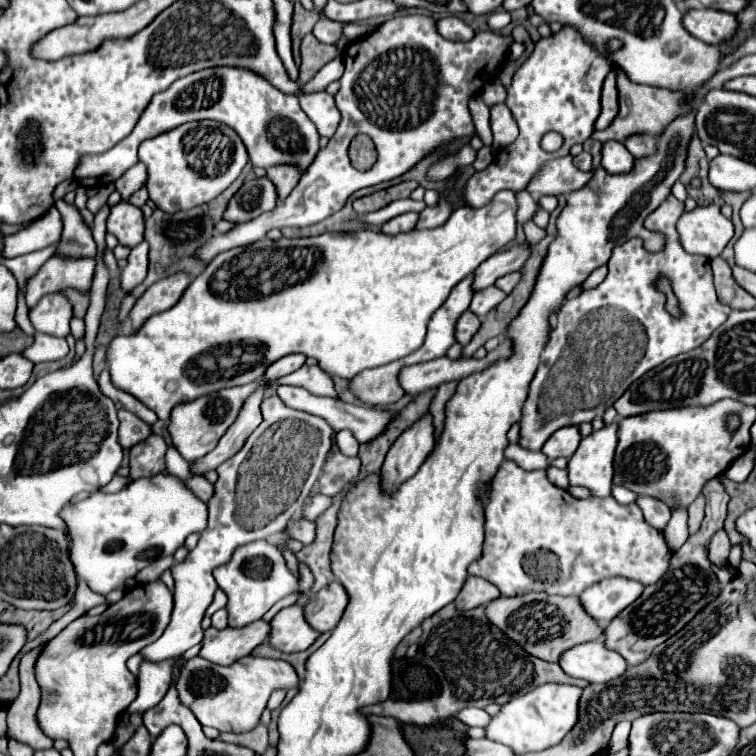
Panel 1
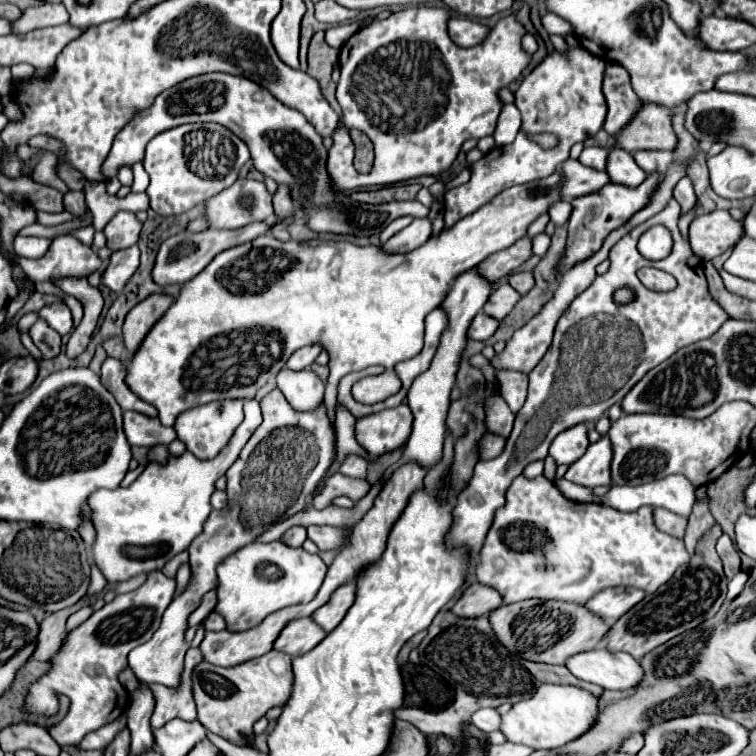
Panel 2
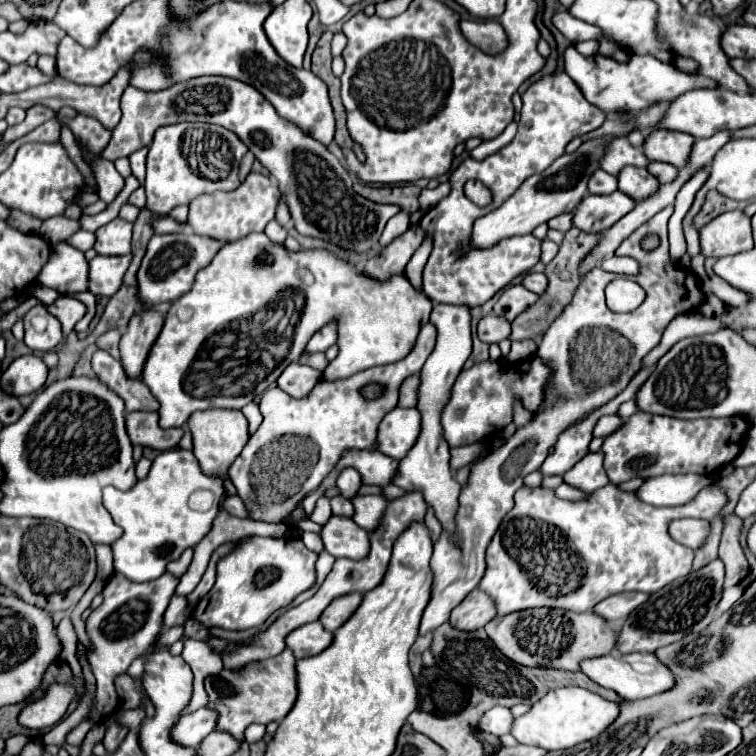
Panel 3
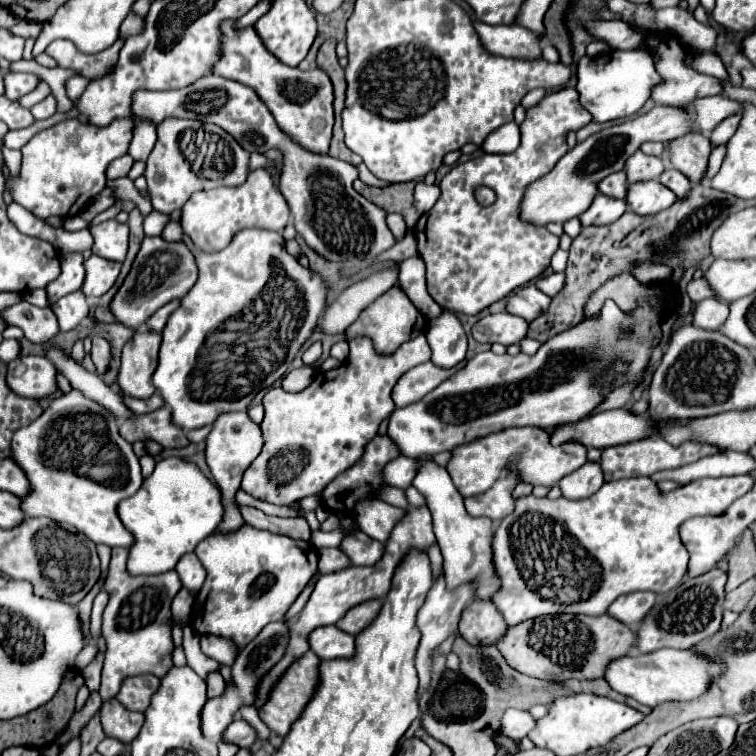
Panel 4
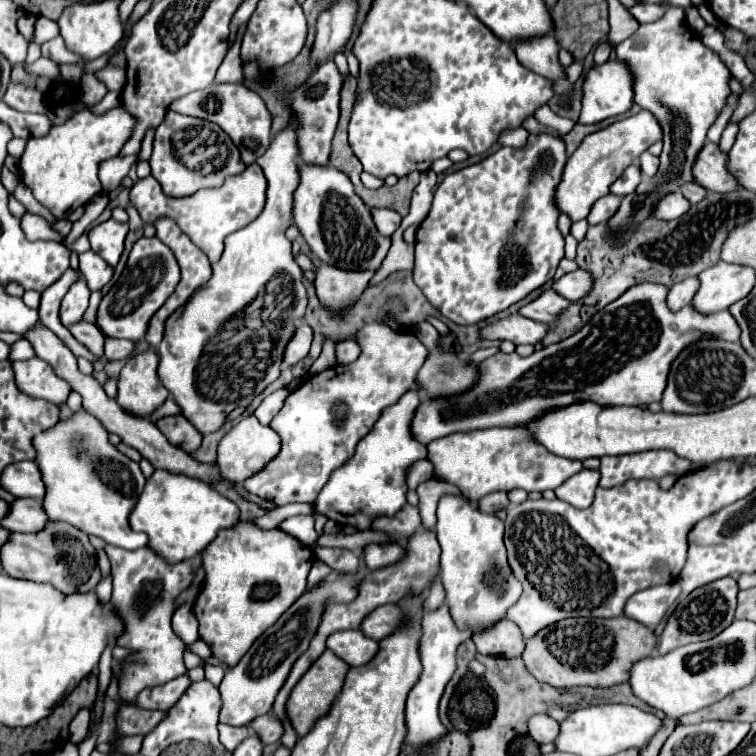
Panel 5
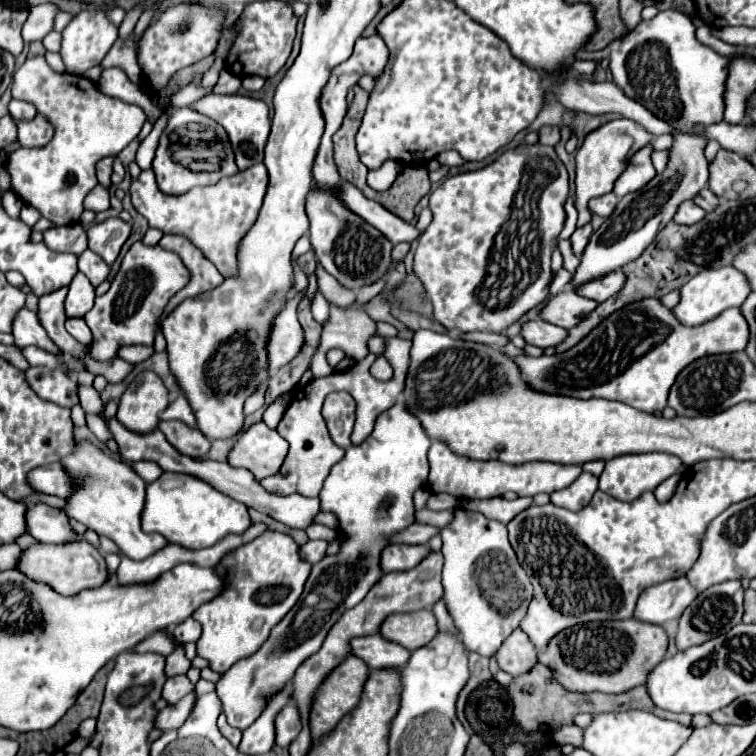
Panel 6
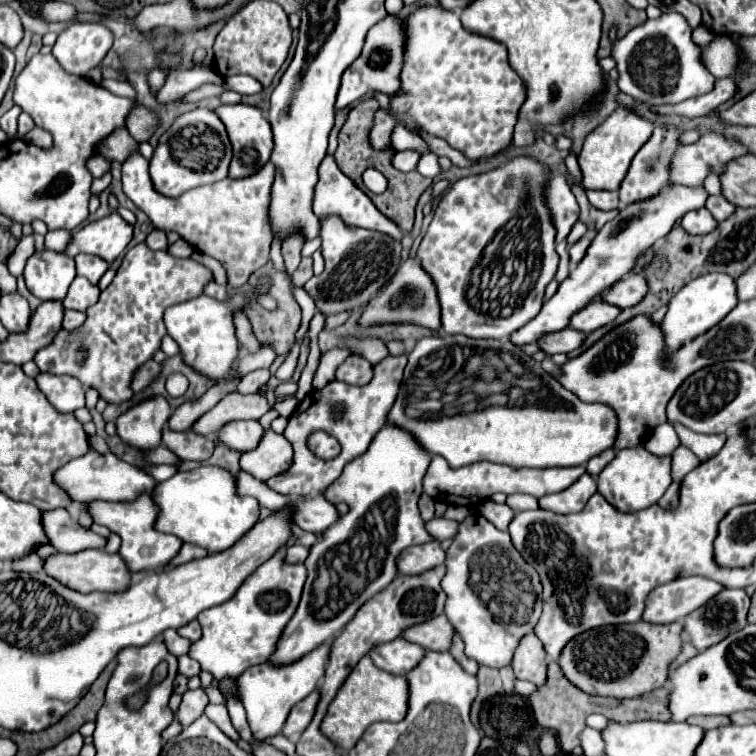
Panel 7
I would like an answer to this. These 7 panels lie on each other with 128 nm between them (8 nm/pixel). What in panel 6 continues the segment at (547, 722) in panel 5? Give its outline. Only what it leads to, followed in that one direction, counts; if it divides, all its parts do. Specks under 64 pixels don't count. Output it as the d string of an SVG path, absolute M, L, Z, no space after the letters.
M564 726L554 734L554 740L580 748L580 740L584 740L584 730L578 726Z

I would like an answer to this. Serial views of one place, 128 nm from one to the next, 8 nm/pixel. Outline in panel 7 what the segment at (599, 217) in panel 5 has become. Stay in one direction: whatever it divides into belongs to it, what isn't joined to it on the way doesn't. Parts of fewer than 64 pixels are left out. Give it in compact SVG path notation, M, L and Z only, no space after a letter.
M586 190L586 196L590 200L592 206L600 208L600 210L612 210L620 206L618 200L618 192L606 192L606 190Z

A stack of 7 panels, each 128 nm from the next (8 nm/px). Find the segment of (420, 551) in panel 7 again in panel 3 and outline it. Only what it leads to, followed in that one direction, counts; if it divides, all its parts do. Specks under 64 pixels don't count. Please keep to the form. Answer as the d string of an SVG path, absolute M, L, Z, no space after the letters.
M330 516L320 536L324 540L324 550L334 558L364 560L364 556L368 556L370 536L350 516Z

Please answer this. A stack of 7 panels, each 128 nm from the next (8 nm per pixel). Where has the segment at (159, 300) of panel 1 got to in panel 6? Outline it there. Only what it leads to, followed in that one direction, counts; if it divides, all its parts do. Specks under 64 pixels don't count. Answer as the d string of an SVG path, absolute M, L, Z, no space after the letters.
M144 372L134 388L128 388L120 398L116 418L130 432L152 432L158 428L160 414L168 406L168 390L154 372Z

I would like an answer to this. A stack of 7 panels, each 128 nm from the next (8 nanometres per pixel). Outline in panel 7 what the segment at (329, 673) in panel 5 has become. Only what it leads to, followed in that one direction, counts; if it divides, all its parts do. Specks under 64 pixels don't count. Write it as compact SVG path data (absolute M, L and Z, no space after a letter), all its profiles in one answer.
M364 656L346 678L344 686L338 690L332 700L328 714L322 722L322 732L344 752L352 750L364 730L374 722L400 722L408 712L408 680L384 672L372 664L368 656Z

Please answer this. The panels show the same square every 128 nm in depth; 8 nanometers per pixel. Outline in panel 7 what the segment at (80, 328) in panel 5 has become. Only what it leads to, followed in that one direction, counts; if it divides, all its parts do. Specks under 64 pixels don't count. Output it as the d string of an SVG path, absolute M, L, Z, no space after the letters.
M64 308L64 322L62 322L64 328L74 330L74 328L78 328L80 324L84 324L84 320L86 320L86 314L84 314L84 312L76 312L76 310Z

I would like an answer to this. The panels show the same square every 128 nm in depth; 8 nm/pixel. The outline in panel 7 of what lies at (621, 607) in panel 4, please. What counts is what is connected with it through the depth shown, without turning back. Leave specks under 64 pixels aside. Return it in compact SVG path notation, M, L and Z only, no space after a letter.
M704 576L676 578L652 590L642 620L652 624L680 622L724 588L726 586L720 586L718 582Z

